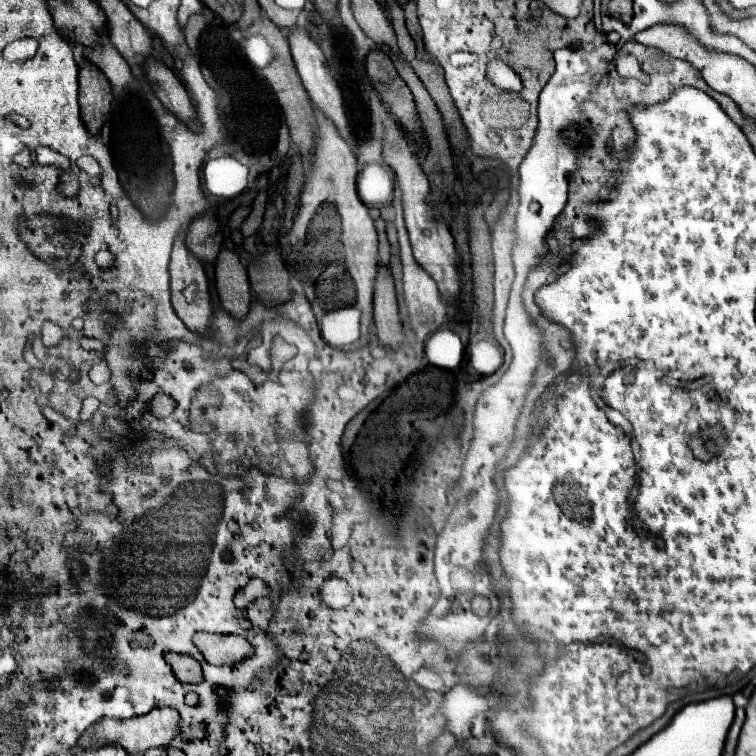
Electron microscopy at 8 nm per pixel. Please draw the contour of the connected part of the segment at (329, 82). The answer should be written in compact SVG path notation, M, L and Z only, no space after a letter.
M295 26L287 32L287 40L289 40L289 46L291 46L291 54L293 54L293 62L297 66L297 72L301 76L301 82L305 86L305 90L309 92L309 98L311 102L321 108L321 112L325 112L325 116L329 116L333 120L333 124L337 126L337 130L343 134L345 140L349 142L355 142L351 130L349 130L349 122L347 122L347 116L345 116L345 108L343 108L343 96L341 96L341 90L337 88L337 82L333 80L329 68L327 68L327 60L325 60L325 54L321 52L321 48L317 46L317 42L311 38L311 34L307 32L305 26Z

